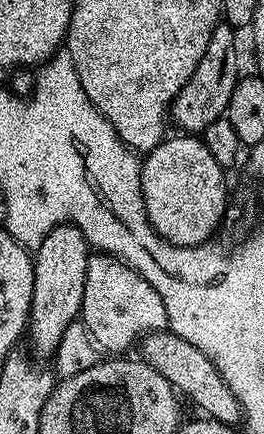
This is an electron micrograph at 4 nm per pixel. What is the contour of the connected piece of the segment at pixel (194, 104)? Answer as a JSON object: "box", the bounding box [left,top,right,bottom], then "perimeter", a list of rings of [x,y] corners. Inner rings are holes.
{"box":[168,21,240,132],"perimeter":[[[219,21],[212,32],[212,40],[208,40],[208,48],[204,48],[204,56],[200,56],[200,64],[196,64],[196,72],[188,76],[188,84],[180,88],[174,98],[168,115],[169,121],[179,126],[182,132],[205,132],[208,124],[225,115],[228,100],[232,100],[232,88],[236,88],[240,71],[238,71],[238,42],[234,39],[235,27],[229,22]]]}

